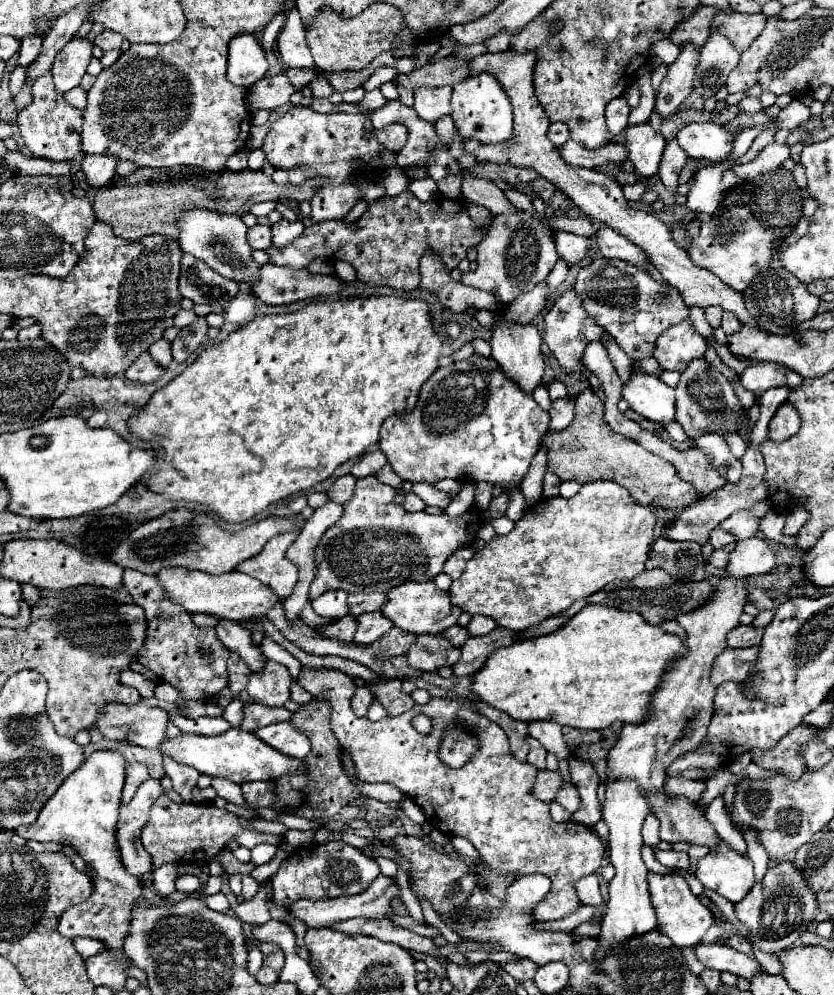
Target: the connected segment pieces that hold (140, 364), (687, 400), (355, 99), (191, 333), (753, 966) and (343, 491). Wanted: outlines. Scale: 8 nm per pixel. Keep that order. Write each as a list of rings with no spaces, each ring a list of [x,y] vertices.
[[[144,353],[144,355],[138,357],[138,361],[124,373],[124,377],[130,379],[130,381],[138,381],[138,383],[152,383],[152,381],[156,381],[162,373],[164,373],[164,369],[152,359],[152,355],[150,355],[150,353]]]
[[[706,359],[692,361],[676,387],[676,421],[684,427],[686,435],[690,439],[698,439],[708,433],[718,433],[726,439],[730,433],[738,431],[744,417],[746,411],[726,377],[720,375],[720,371],[716,371]]]
[[[358,87],[352,91],[344,91],[344,93],[332,93],[328,99],[332,105],[338,105],[338,103],[360,103],[362,97],[364,97],[364,89]]]
[[[198,317],[194,323],[190,323],[188,327],[184,327],[180,331],[180,335],[174,339],[172,343],[172,355],[178,363],[186,361],[190,353],[194,353],[206,339],[208,333],[208,325],[204,321],[204,317]]]
[[[714,943],[714,945],[696,945],[694,951],[706,967],[718,969],[718,971],[728,971],[736,977],[752,979],[756,973],[764,971],[762,965],[758,963],[758,959],[754,959],[746,953],[738,953],[730,947],[718,945],[718,943]]]
[[[344,475],[340,477],[328,491],[328,499],[334,501],[334,503],[346,503],[352,495],[354,495],[354,485],[356,485],[356,479],[352,475]]]

